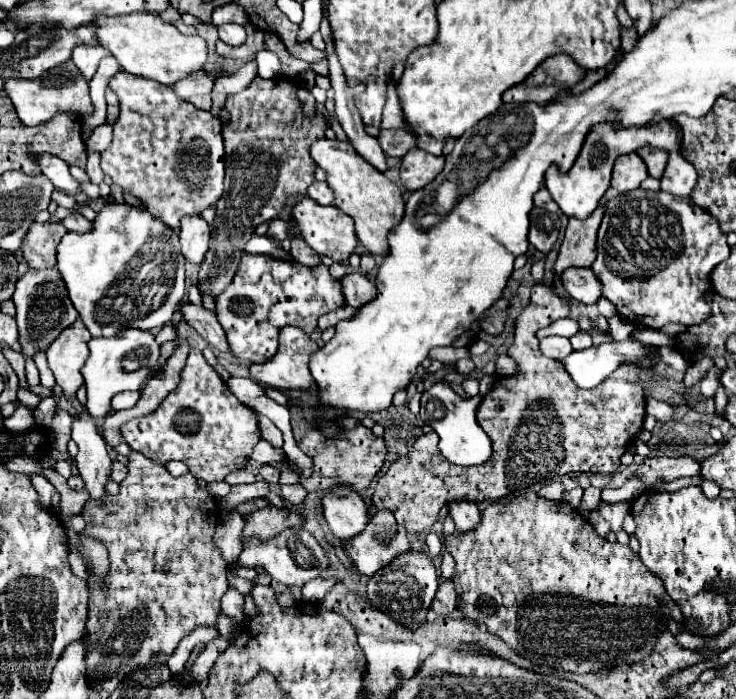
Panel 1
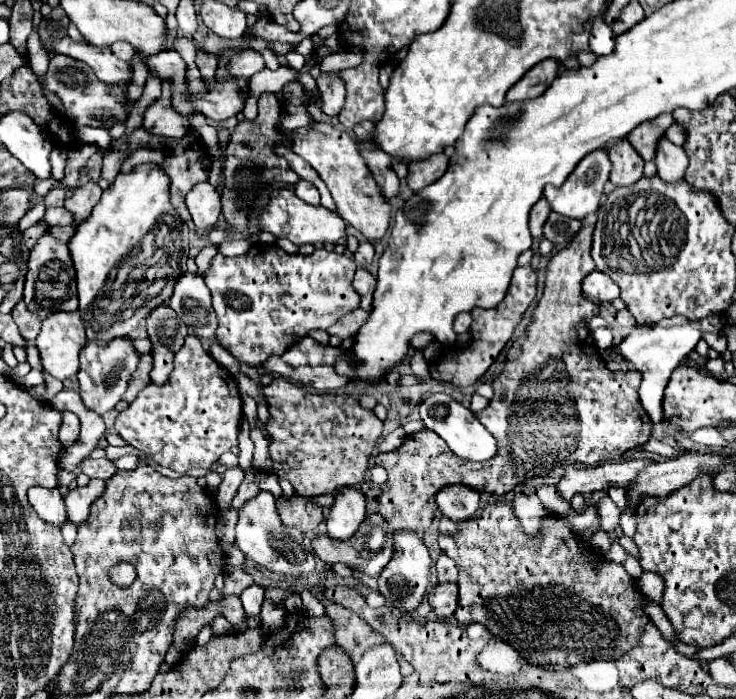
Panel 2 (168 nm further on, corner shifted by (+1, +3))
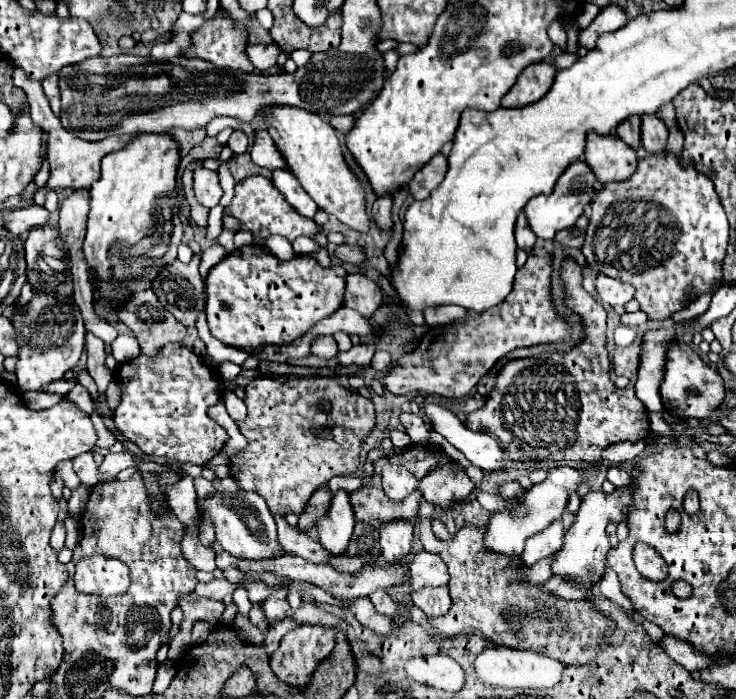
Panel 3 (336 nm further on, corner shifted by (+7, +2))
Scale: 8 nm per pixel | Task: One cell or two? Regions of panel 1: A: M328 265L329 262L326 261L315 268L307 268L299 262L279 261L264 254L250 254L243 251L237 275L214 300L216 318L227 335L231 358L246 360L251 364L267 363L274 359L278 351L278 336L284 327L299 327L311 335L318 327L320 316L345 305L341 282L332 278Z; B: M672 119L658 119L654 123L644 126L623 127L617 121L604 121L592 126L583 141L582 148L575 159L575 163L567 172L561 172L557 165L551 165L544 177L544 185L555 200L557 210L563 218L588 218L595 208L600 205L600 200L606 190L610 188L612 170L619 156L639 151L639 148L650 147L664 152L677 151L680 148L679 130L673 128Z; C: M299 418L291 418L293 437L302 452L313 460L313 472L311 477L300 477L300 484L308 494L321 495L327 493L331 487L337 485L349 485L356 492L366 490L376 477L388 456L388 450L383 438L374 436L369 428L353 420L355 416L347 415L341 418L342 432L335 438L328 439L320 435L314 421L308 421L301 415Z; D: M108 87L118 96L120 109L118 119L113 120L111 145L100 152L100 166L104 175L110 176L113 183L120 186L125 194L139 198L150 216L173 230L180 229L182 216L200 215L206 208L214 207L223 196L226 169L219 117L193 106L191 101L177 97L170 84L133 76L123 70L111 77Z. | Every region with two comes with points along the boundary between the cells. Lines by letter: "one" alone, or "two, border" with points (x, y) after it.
A: one
B: one
C: one
D: one

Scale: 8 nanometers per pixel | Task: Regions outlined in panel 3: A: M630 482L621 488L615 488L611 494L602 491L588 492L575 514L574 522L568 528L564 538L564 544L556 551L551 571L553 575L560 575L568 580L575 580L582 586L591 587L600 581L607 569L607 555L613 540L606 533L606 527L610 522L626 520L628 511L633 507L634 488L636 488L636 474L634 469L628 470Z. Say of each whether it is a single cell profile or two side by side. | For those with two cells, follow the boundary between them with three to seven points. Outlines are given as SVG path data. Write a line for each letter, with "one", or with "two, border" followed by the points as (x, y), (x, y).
A: one

